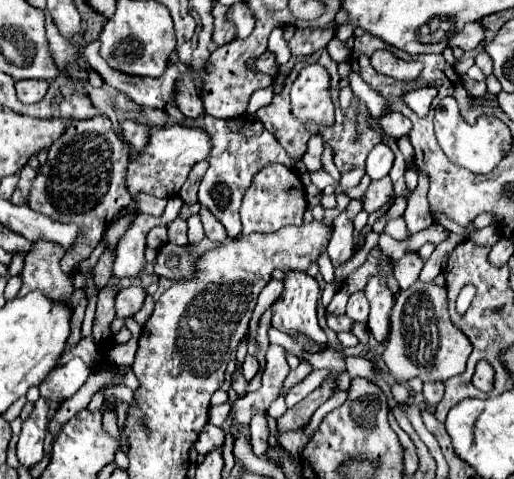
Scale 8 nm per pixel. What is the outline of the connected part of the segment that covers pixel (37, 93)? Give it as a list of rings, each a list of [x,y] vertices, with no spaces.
[[[18,80],[16,82],[16,94],[24,104],[40,102],[46,90],[48,90],[48,82],[38,82],[38,80]]]

